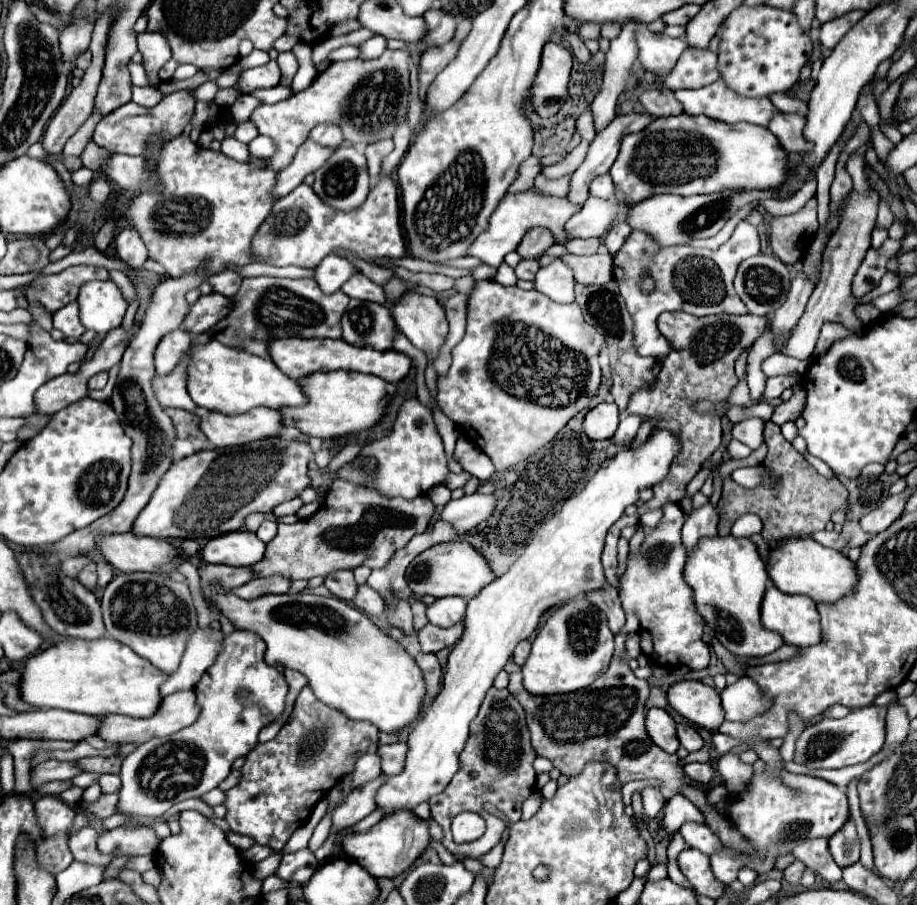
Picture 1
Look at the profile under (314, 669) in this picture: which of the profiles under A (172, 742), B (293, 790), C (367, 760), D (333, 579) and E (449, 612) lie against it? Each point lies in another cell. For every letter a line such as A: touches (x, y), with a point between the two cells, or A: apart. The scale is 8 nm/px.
A: touches (264, 644)
B: touches (341, 711)
C: apart
D: touches (341, 598)
E: apart

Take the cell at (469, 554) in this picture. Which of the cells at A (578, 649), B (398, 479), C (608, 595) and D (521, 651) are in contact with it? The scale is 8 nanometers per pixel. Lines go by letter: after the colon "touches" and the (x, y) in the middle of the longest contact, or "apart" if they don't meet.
A: apart
B: apart
C: apart
D: apart

